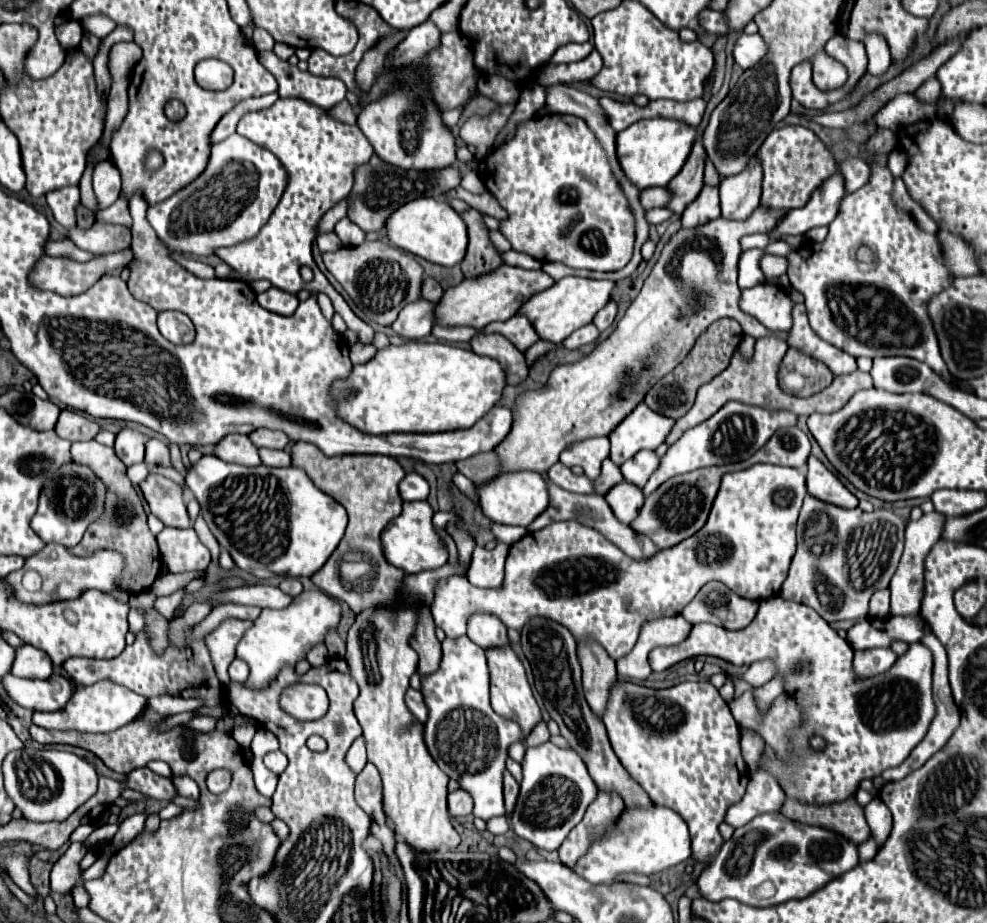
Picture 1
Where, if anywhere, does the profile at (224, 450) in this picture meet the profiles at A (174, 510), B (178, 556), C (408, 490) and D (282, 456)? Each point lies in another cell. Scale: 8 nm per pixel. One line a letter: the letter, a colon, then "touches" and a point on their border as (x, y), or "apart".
A: apart
B: apart
C: apart
D: touches (259, 456)

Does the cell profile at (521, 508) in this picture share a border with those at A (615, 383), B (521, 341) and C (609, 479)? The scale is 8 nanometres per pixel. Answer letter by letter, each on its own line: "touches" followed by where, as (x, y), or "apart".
A: touches (519, 472)
B: apart
C: apart

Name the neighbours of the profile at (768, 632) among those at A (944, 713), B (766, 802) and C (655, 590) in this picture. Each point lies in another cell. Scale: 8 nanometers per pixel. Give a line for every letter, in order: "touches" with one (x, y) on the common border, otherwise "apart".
A: touches (935, 710)
B: touches (775, 778)
C: touches (769, 597)

